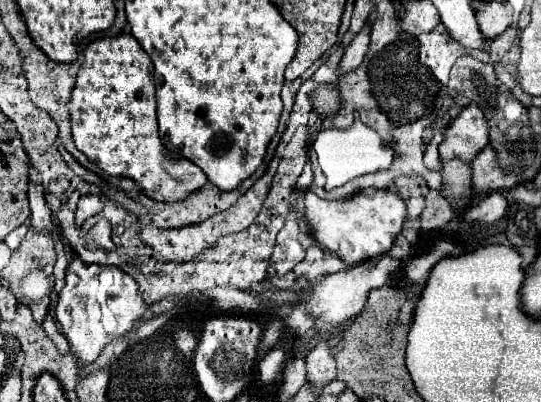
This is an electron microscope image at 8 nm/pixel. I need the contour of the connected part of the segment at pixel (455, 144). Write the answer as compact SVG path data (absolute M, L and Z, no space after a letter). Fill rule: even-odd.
M464 107L454 121L444 131L444 141L440 143L440 161L460 159L472 163L472 159L488 145L488 123L480 115L480 107Z

